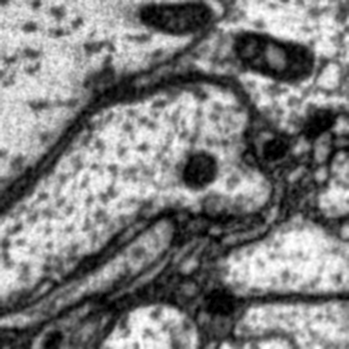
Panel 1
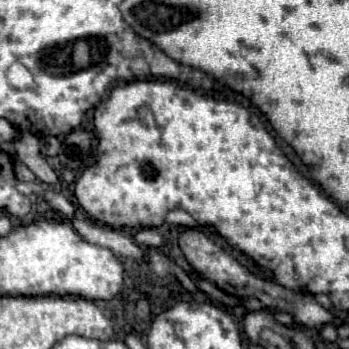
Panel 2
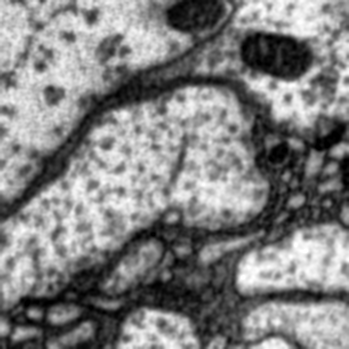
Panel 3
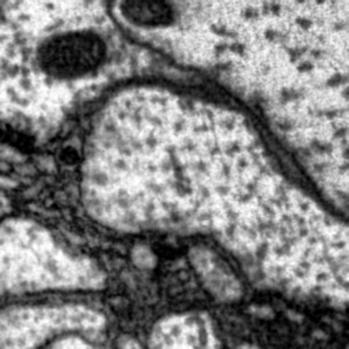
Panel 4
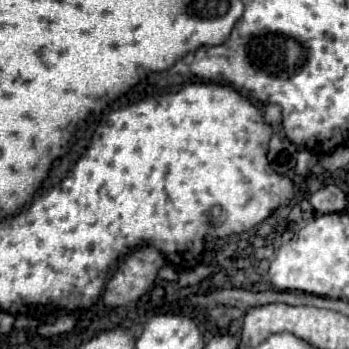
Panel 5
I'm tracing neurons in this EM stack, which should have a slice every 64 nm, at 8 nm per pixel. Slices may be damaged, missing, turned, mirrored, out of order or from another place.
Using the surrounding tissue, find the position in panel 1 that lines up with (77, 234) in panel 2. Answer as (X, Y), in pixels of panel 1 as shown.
(271, 234)

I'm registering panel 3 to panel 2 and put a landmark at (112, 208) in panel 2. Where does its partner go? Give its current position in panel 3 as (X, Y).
(236, 208)

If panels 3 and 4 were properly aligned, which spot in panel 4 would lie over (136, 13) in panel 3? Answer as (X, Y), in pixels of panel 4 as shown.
(212, 13)

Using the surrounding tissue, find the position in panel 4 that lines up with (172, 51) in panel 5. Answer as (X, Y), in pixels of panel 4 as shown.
(176, 51)

